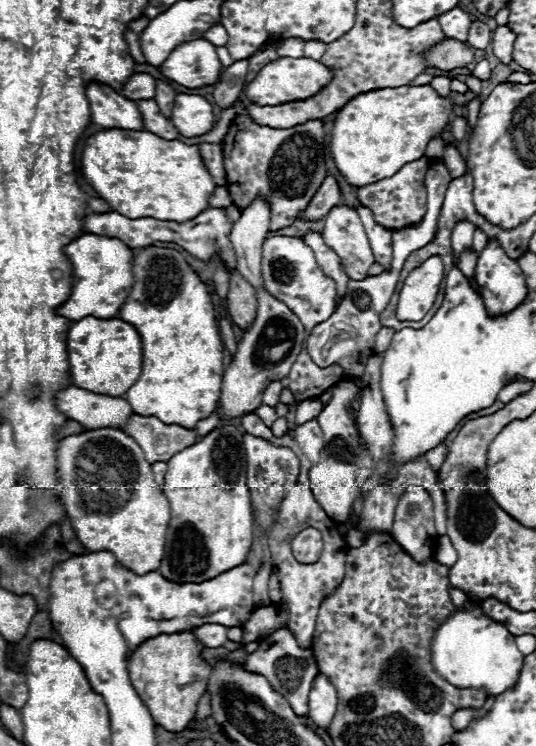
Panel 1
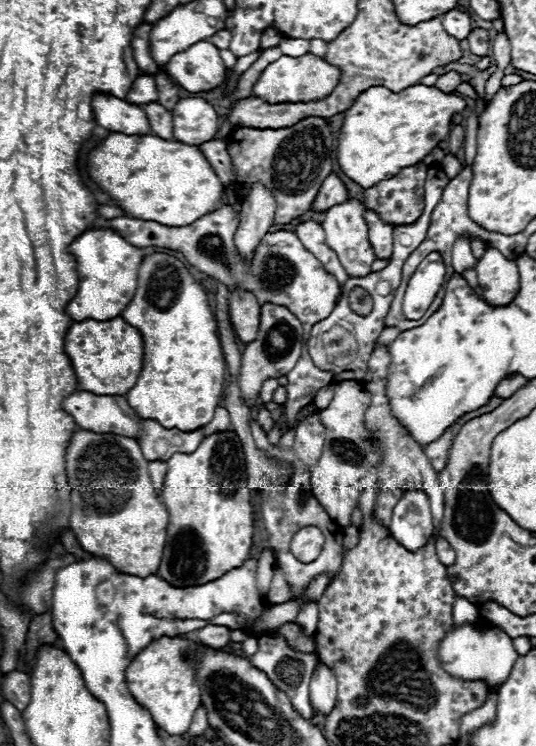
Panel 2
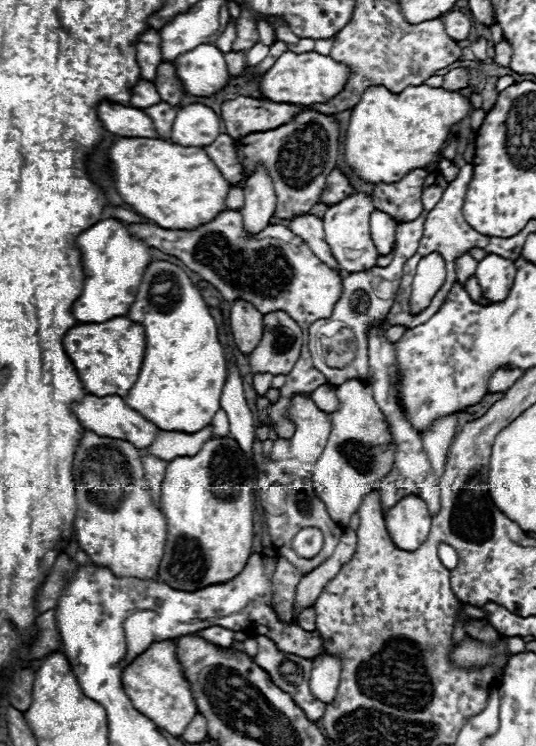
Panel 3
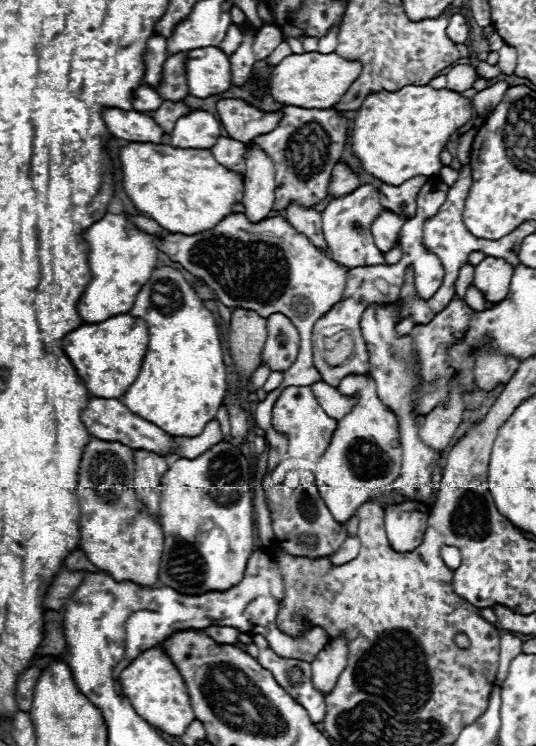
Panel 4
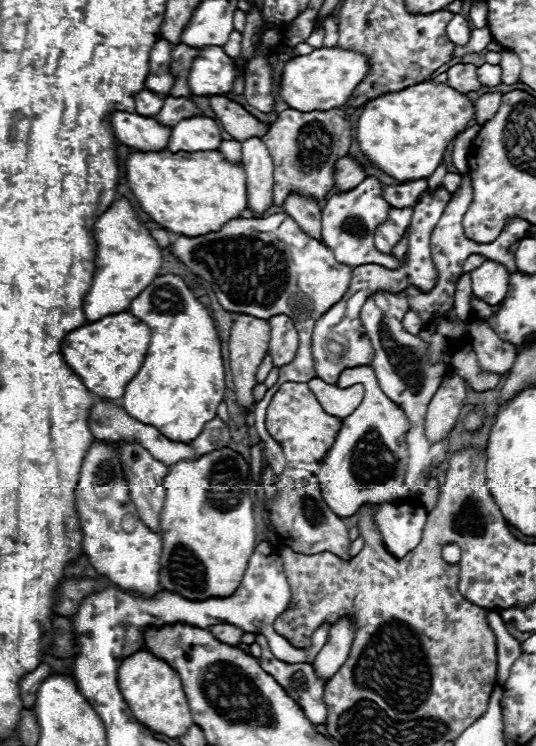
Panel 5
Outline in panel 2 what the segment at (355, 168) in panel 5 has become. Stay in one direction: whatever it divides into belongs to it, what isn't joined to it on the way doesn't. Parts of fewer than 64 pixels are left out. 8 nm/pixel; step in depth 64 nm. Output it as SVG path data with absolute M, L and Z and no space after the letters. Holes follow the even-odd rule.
M330 174L324 180L324 184L322 184L312 208L314 210L328 210L328 208L332 208L336 204L342 204L346 200L348 200L348 190L346 190L344 182L336 174Z

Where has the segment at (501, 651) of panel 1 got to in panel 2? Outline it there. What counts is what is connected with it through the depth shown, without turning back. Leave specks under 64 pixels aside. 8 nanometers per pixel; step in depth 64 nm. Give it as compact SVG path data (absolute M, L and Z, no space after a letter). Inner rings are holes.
M464 624L460 628L452 628L440 644L440 660L446 672L464 680L484 678L488 680L492 690L496 690L508 678L516 656L518 652L514 652L512 638L494 626L490 626L488 630L476 630L474 624Z

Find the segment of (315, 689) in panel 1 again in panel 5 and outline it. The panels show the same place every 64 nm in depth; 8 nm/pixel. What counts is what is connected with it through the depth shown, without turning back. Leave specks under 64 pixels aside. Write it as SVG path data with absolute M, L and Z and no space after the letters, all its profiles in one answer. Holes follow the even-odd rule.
M348 616L340 618L336 624L330 626L328 642L312 662L314 668L318 668L318 676L322 676L324 680L330 680L330 676L334 676L338 668L342 668L350 652L350 646L354 642L354 632L356 632L354 618L348 618Z

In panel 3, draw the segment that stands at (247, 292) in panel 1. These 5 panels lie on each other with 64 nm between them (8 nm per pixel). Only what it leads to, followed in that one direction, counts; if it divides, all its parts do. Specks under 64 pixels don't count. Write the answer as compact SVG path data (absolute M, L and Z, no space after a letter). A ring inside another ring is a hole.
M236 300L230 308L230 332L234 338L236 348L250 356L252 350L260 344L264 334L264 316L252 306L242 300Z

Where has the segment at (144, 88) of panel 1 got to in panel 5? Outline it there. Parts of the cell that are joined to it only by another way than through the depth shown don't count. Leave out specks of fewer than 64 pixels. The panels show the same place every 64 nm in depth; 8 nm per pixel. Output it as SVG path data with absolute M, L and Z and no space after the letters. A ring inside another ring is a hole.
M150 90L138 92L138 96L134 96L134 100L136 100L136 114L146 116L146 118L154 118L164 106L164 100Z

